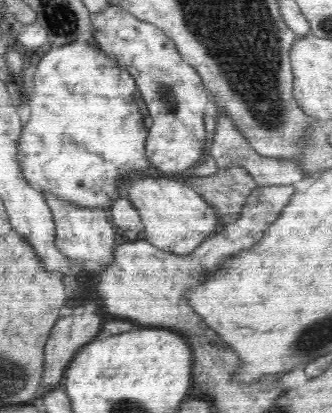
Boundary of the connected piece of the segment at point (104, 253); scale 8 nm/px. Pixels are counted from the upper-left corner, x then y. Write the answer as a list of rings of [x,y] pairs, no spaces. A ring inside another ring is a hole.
[[[45,195],[45,201],[49,205],[55,225],[57,225],[57,249],[65,257],[74,261],[76,268],[83,269],[84,262],[95,261],[107,269],[108,263],[113,261],[113,250],[115,250],[115,225],[109,220],[107,212],[101,209],[81,209],[81,206],[63,203],[61,199],[53,199],[53,195]]]

